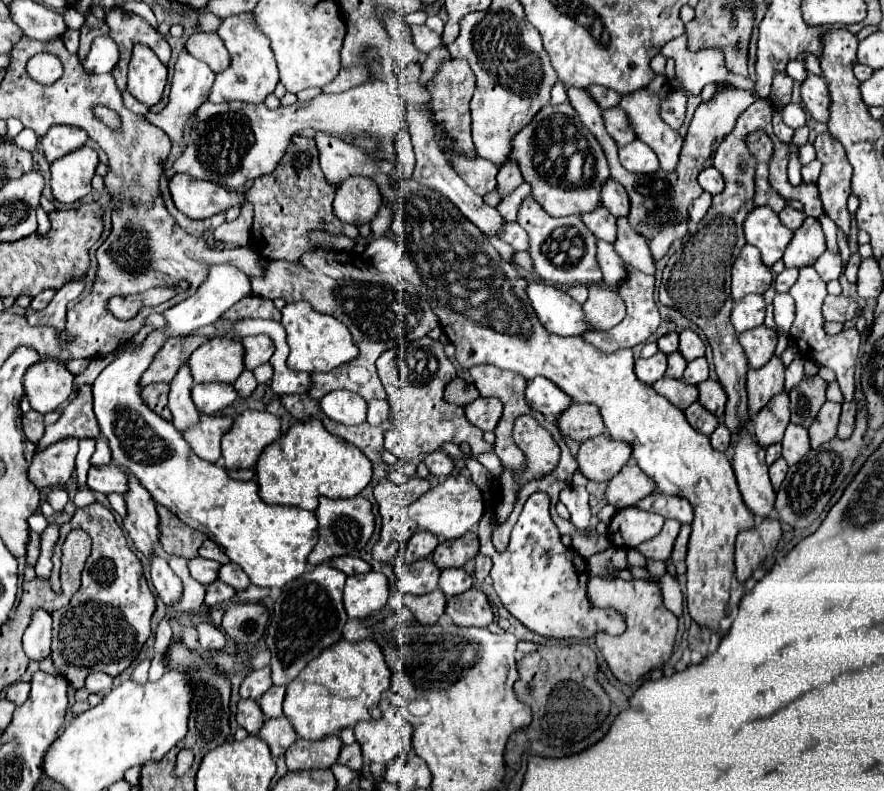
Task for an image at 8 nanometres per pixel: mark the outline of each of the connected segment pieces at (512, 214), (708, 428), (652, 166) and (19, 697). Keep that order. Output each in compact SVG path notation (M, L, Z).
M523 181L511 195L503 197L503 201L497 205L497 211L503 215L505 221L509 221L509 223L517 221L519 203L523 203L523 199L527 199L527 195L531 195L531 185Z
M693 403L685 409L685 417L689 421L689 425L697 431L701 431L703 435L711 435L717 425L719 425L719 419L715 415L711 415L701 403Z
M639 139L619 149L619 161L631 173L655 173L659 169L655 151Z
M19 681L19 683L15 683L15 685L11 685L11 687L7 689L7 699L13 701L13 703L19 707L19 705L23 705L23 703L27 701L29 691L31 691L31 685Z

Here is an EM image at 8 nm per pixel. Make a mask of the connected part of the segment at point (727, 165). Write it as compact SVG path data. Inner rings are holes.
M759 99L747 111L741 113L739 125L723 139L719 149L713 155L713 165L723 173L725 179L725 191L713 197L713 203L703 217L699 229L695 235L683 237L679 253L673 253L663 269L663 281L659 287L659 301L661 305L673 307L679 313L683 313L689 321L693 321L709 339L709 345L713 349L713 363L719 377L719 383L723 385L727 393L727 405L723 423L731 431L731 437L739 435L739 427L745 427L749 423L749 411L747 411L747 391L745 391L745 371L749 369L747 357L737 341L737 331L731 325L731 309L733 309L733 297L731 297L731 267L733 261L739 257L739 251L743 249L745 235L741 233L741 225L745 217L755 209L753 195L755 195L755 159L747 151L745 135L747 127L763 127L767 135L773 141L773 155L769 161L769 183L773 189L785 197L803 203L803 211L809 217L819 217L824 210L819 196L819 191L814 183L801 183L791 185L787 179L787 145L777 139L771 127L773 117L773 101L771 99ZM739 159L747 161L747 169L739 171Z

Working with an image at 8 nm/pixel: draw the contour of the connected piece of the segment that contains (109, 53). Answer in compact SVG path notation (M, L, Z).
M99 37L93 41L83 67L91 73L111 73L117 61L119 61L117 43L111 37Z

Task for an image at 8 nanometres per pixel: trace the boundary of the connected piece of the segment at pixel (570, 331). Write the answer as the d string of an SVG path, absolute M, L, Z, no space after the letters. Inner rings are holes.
M529 283L527 293L533 309L539 315L539 321L547 331L563 337L595 331L595 327L587 323L583 307L575 303L565 291L545 283Z

